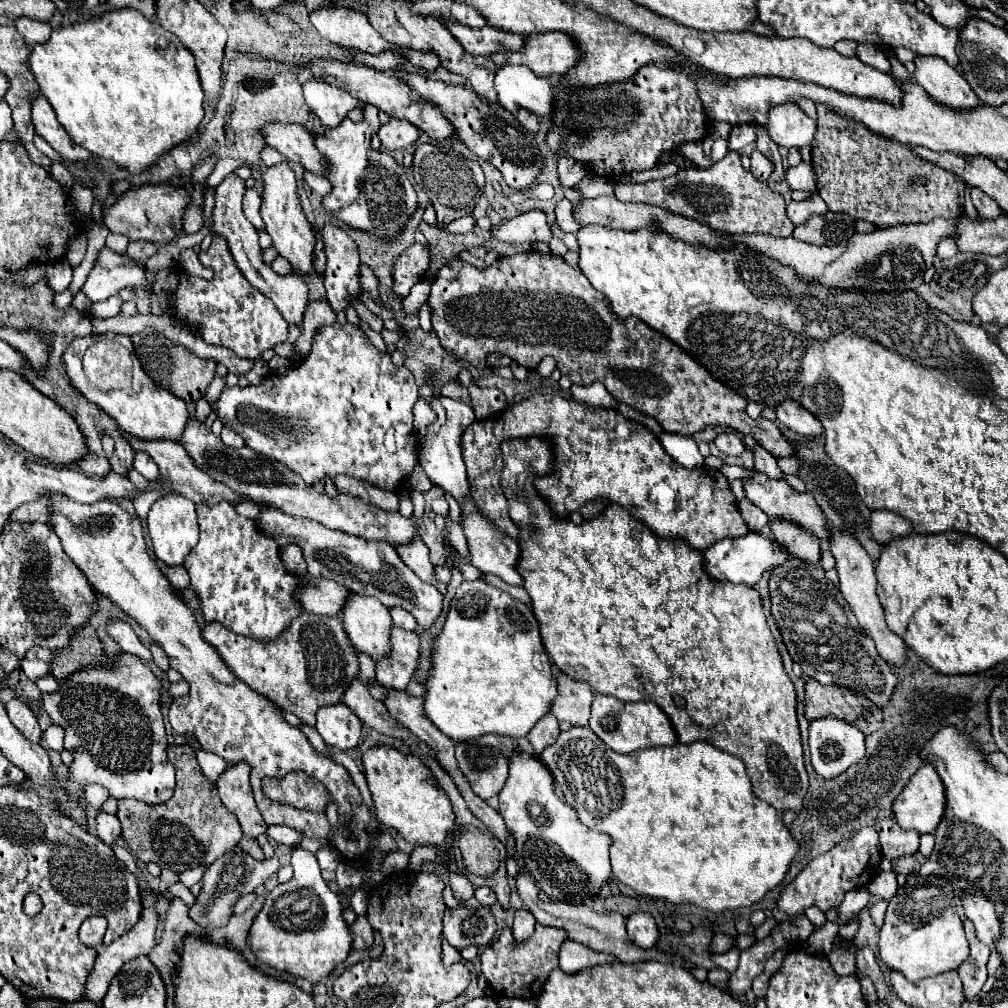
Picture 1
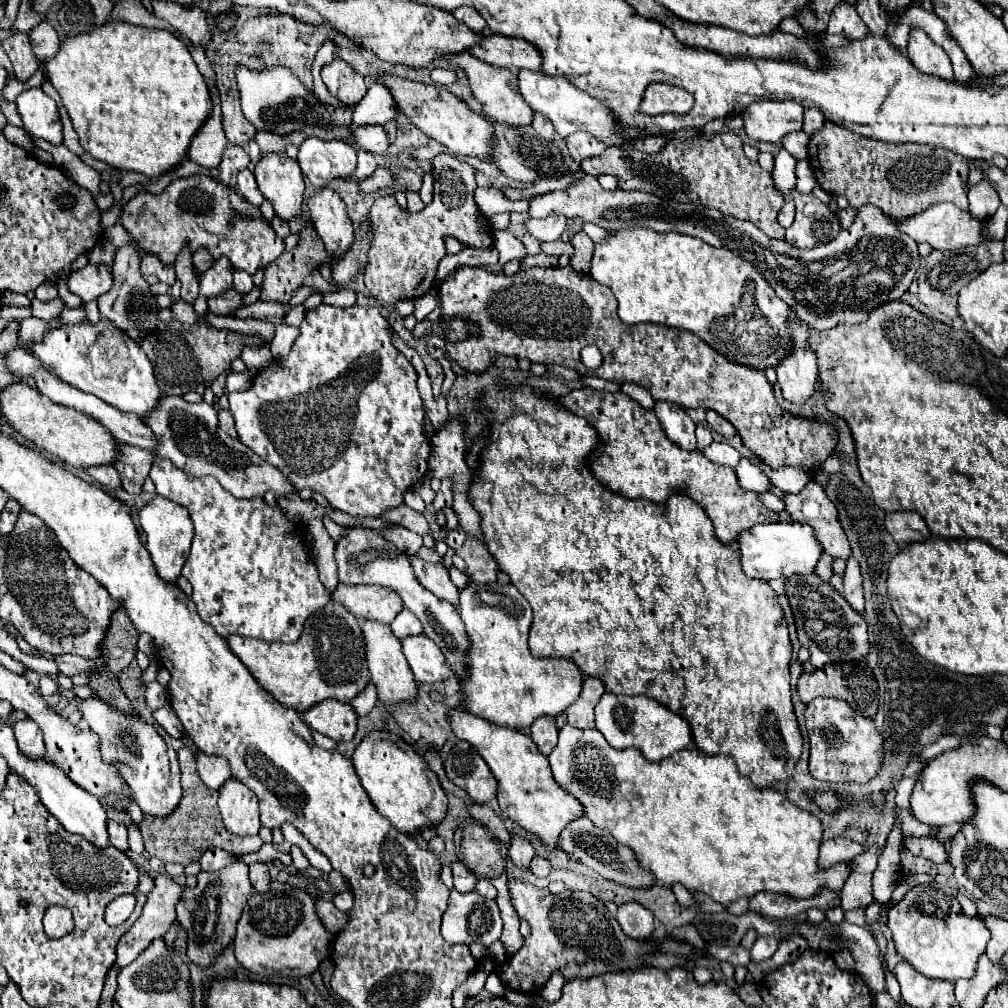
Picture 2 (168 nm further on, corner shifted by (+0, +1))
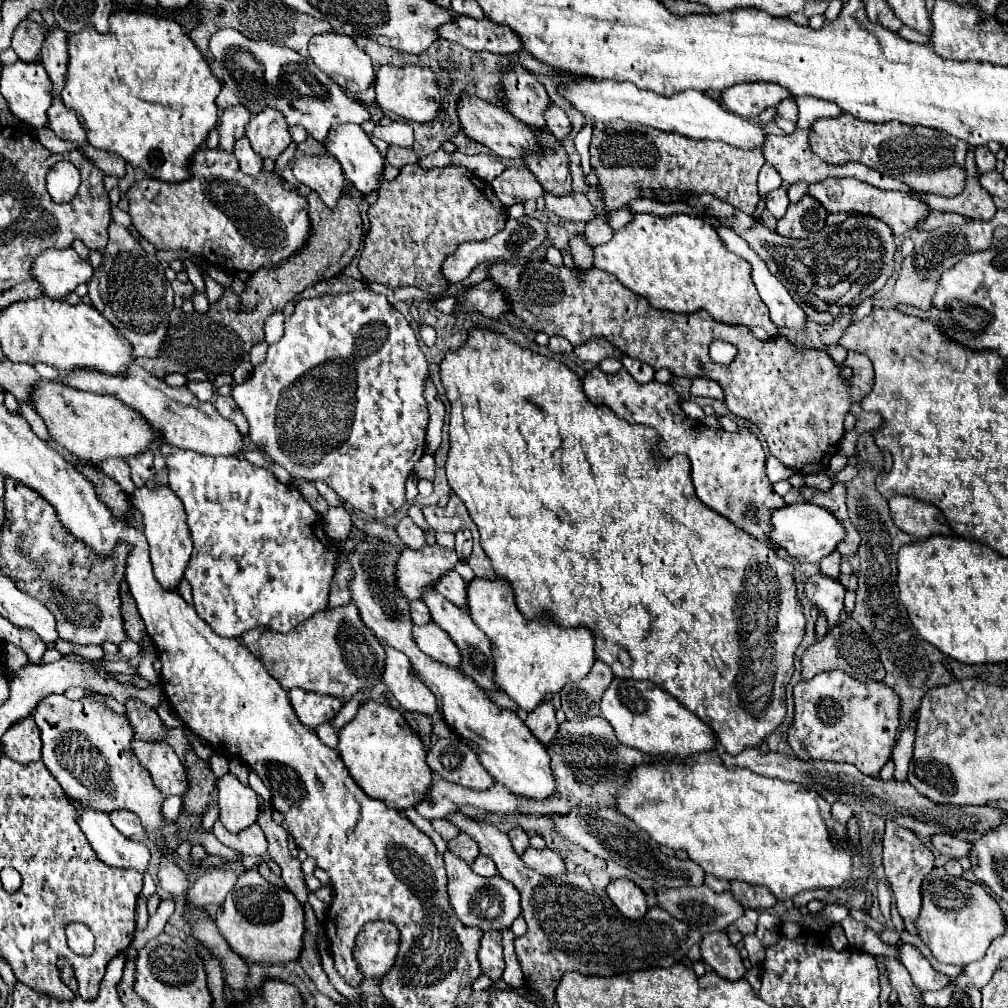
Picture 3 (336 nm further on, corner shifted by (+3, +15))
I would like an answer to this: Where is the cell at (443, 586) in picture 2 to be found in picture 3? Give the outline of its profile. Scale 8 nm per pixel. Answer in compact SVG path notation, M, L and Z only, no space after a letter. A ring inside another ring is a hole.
M449 571L445 573L443 577L437 579L435 583L435 589L449 601L453 601L455 605L463 607L465 605L465 581L455 573L455 571Z

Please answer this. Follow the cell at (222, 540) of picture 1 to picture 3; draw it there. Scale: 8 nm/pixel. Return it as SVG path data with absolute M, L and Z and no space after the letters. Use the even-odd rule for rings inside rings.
M161 445L161 455L169 469L169 487L187 511L193 539L193 553L185 569L185 577L193 587L193 607L217 635L237 639L261 625L287 633L327 607L337 547L297 487L279 483L273 473L251 465L243 457L207 457L169 445Z

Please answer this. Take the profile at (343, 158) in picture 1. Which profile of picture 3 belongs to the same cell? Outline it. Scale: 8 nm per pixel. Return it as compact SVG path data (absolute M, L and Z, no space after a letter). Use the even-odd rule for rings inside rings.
M381 65L375 69L377 77L375 77L375 93L377 93L377 103L381 105L381 109L393 111L403 119L411 119L411 121L431 121L439 115L439 87L437 81L431 73L431 69L423 69L423 67L389 67L389 65Z

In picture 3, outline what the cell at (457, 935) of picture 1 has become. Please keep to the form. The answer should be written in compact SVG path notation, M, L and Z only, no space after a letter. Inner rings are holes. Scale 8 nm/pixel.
M445 853L445 869L447 869L447 893L449 893L449 905L457 919L467 927L477 927L481 931L499 931L505 927L511 927L511 923L521 915L519 907L519 893L517 889L501 879L501 877L477 877L477 873L471 871L471 867L453 857L451 853Z

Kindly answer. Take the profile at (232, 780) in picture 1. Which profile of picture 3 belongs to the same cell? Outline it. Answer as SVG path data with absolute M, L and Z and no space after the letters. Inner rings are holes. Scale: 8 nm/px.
M227 773L217 781L217 789L219 819L229 831L237 833L257 821L259 797L249 785L243 785L235 775Z

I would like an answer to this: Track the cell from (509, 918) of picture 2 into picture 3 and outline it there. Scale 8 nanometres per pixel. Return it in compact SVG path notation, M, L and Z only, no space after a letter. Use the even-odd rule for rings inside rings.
M503 929L501 931L503 935L503 957L505 957L505 971L503 971L503 981L509 985L509 987L523 987L525 985L525 979L523 979L523 973L521 973L521 965L515 957L515 949L513 949L513 941L515 941L515 935L511 929Z

